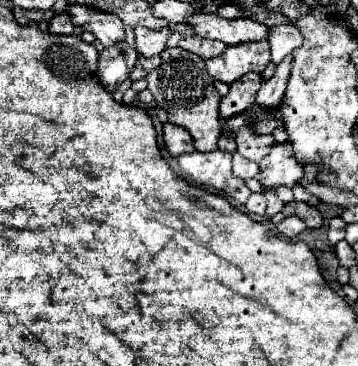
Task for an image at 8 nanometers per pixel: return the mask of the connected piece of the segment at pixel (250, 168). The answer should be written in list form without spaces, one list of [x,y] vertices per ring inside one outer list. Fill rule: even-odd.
[[[234,153],[234,167],[232,167],[234,175],[240,179],[252,179],[258,173],[258,165],[252,161],[246,161],[246,157],[242,157],[240,153]]]

